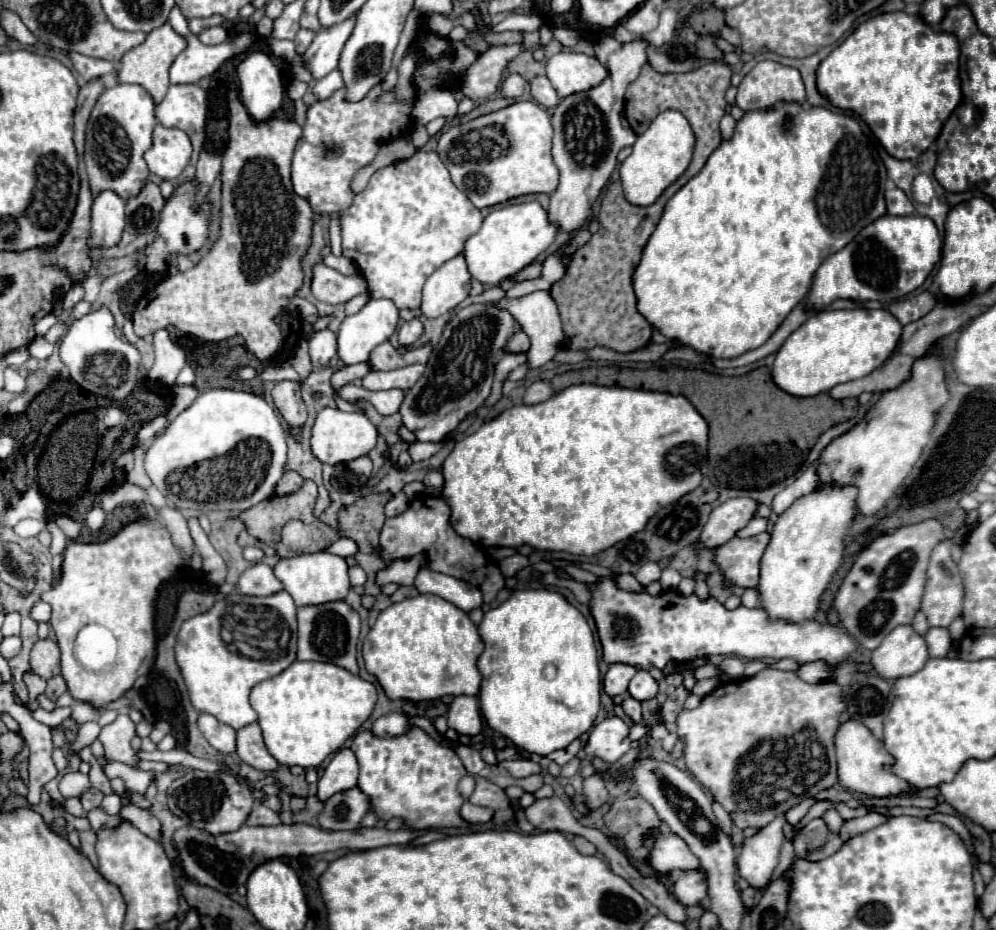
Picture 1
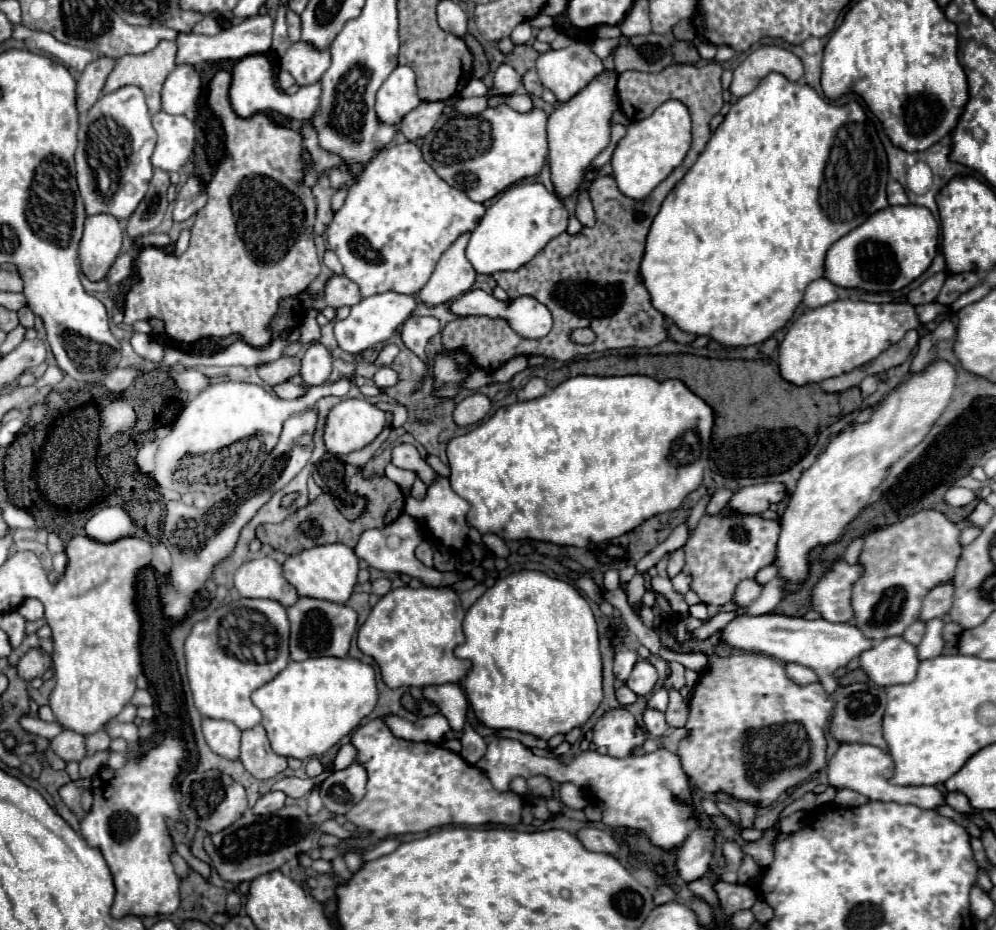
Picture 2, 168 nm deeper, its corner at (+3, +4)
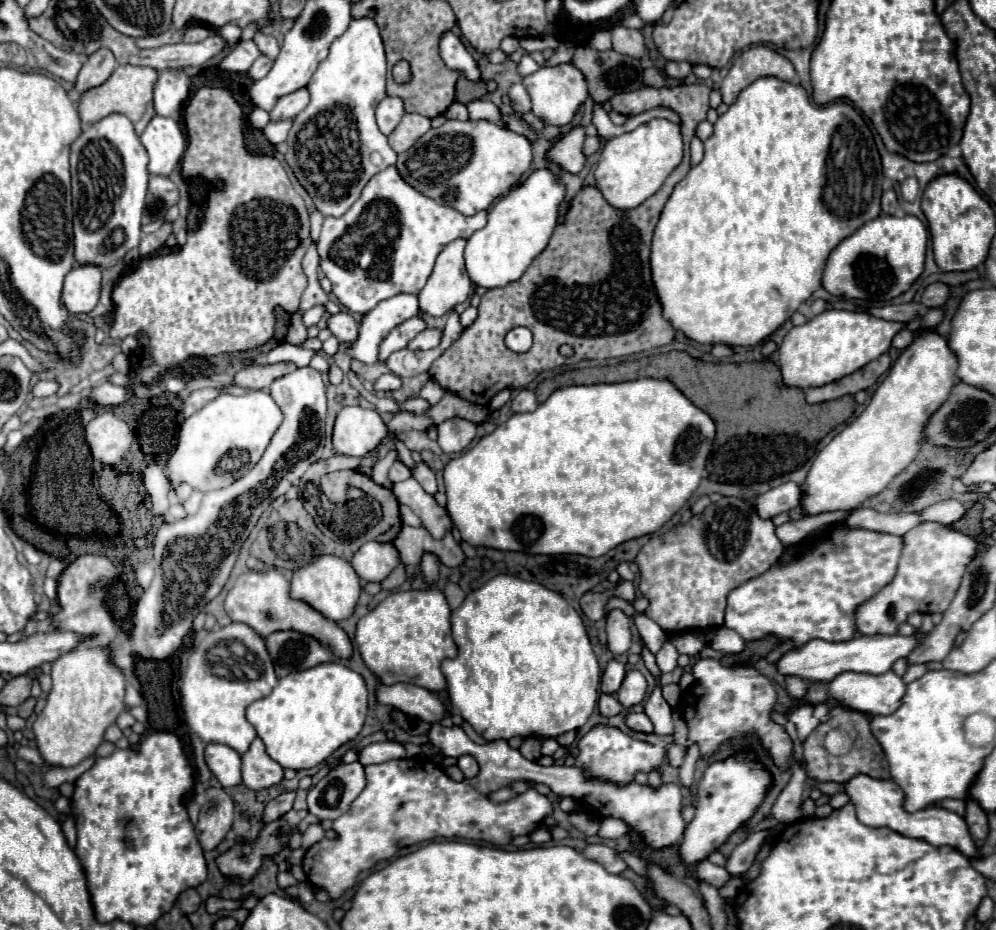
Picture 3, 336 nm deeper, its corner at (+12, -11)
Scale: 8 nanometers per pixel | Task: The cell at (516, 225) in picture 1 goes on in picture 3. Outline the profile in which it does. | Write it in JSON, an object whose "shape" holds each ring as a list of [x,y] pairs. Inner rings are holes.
{"shape":[[[550,168],[534,170],[526,180],[498,198],[488,212],[486,228],[474,232],[466,246],[466,270],[482,288],[500,288],[518,280],[528,264],[546,248],[556,224],[566,188]]]}

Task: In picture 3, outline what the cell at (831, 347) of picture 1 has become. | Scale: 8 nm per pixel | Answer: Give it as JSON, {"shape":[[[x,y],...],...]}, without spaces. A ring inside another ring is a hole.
{"shape":[[[826,310],[802,326],[794,326],[780,346],[780,370],[788,386],[810,388],[840,380],[890,350],[892,338],[902,324],[888,322],[866,312]]]}

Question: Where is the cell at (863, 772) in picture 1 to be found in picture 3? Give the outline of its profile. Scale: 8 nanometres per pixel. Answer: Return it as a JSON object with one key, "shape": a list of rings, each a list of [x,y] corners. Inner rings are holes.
{"shape":[[[854,776],[848,784],[844,784],[850,800],[856,804],[856,812],[858,812],[858,820],[868,824],[868,826],[886,826],[892,828],[894,832],[900,832],[902,836],[910,836],[910,838],[920,838],[926,840],[928,844],[940,848],[940,846],[950,846],[956,848],[958,852],[962,852],[966,858],[980,858],[980,850],[974,842],[974,838],[968,832],[968,826],[964,822],[962,816],[940,808],[940,806],[932,806],[926,810],[918,810],[918,812],[906,812],[904,810],[904,792],[902,788],[894,782],[894,780],[872,780],[870,776]]]}

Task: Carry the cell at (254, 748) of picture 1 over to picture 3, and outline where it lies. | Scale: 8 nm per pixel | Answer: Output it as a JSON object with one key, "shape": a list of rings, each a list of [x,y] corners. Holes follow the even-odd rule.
{"shape":[[[256,738],[248,752],[242,756],[242,780],[250,790],[262,790],[278,784],[284,778],[284,768],[274,762],[264,748],[264,742]]]}

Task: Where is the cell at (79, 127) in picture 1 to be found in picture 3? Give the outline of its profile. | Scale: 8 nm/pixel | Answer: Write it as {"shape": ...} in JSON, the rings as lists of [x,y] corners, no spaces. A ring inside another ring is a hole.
{"shape":[[[100,48],[88,56],[88,62],[82,66],[78,80],[76,80],[76,90],[82,94],[88,88],[100,86],[110,78],[110,74],[116,70],[118,62],[114,54],[108,48]]]}

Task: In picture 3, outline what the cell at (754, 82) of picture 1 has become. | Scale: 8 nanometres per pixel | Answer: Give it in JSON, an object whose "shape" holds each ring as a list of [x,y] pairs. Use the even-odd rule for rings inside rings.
{"shape":[[[752,46],[736,56],[726,78],[722,80],[720,94],[724,104],[732,104],[740,88],[746,88],[760,76],[780,76],[780,80],[792,82],[796,78],[796,70],[788,58],[774,52],[772,48]]]}

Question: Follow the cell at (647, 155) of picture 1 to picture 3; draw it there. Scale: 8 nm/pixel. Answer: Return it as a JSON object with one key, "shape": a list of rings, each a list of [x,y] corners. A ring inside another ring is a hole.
{"shape":[[[654,118],[632,132],[624,132],[606,142],[594,172],[596,186],[610,206],[618,210],[632,210],[662,186],[670,172],[682,162],[682,152],[680,126],[666,118]]]}

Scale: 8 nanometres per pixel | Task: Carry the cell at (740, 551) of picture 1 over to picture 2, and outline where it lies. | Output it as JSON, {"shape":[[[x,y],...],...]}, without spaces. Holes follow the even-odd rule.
{"shape":[[[703,515],[695,533],[685,543],[687,561],[683,571],[693,575],[691,589],[697,591],[705,603],[725,605],[733,599],[737,585],[745,579],[753,579],[761,567],[771,565],[773,549],[779,537],[779,523],[773,519],[761,519],[759,515]]]}

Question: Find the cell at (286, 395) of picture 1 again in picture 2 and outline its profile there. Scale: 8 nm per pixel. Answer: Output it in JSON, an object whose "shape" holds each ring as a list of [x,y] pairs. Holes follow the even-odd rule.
{"shape":[[[281,357],[273,363],[265,363],[257,367],[259,377],[265,381],[265,385],[275,387],[279,383],[285,383],[289,377],[295,377],[301,369],[301,359],[299,357]]]}

